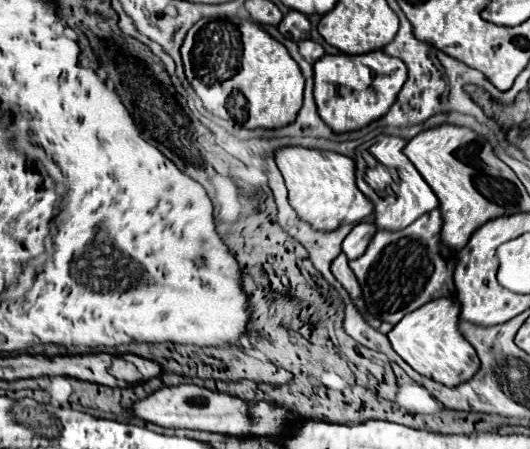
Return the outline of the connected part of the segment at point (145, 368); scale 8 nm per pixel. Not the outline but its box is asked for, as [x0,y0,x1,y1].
[122,353,162,381]

